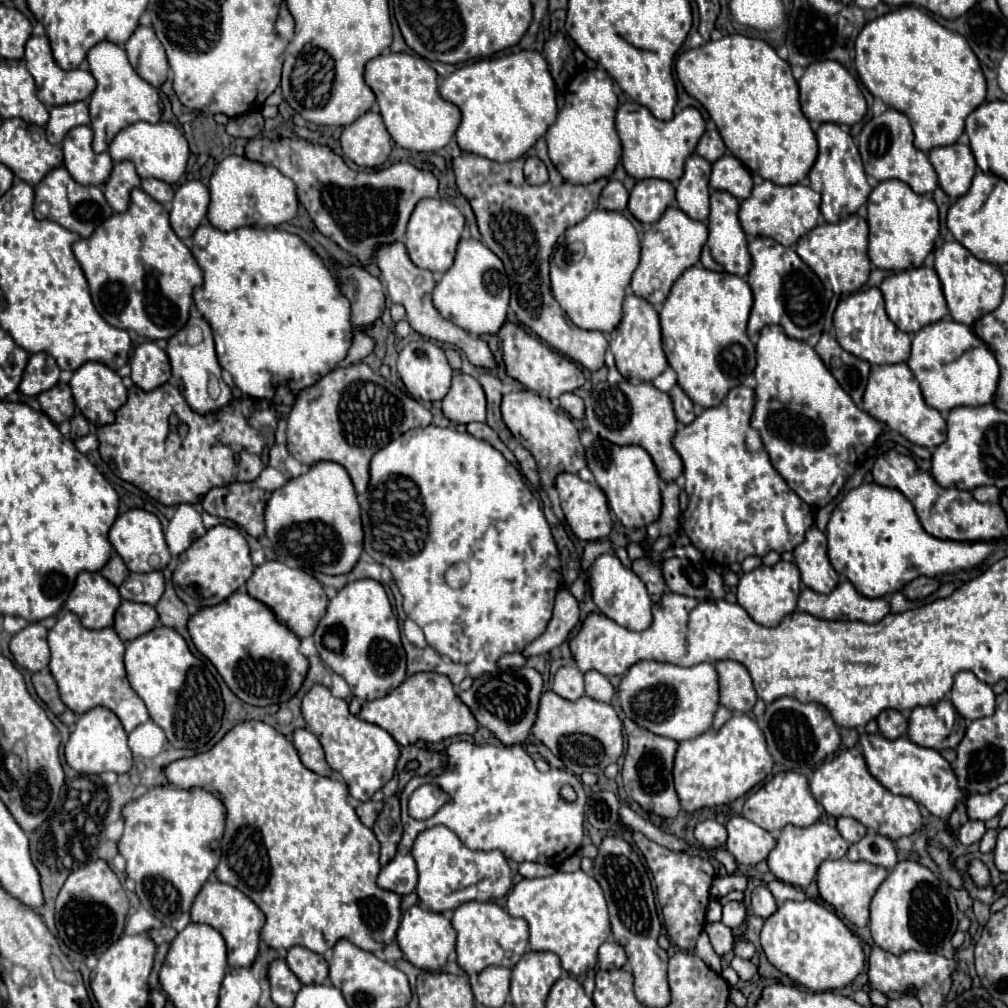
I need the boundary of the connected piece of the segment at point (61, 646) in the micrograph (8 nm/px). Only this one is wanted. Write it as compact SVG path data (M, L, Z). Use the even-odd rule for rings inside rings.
M65 612L57 624L49 630L47 636L51 648L49 670L59 686L61 702L75 714L85 714L95 706L109 708L121 720L125 732L131 732L135 726L149 720L149 712L143 700L133 692L127 682L123 668L125 644L119 640L113 628L87 630L81 626L79 618L73 612Z

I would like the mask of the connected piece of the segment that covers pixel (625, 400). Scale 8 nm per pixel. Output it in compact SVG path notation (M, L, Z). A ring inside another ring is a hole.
M599 382L589 394L585 410L587 410L587 424L593 436L621 446L637 444L645 448L653 458L659 476L665 482L675 480L683 472L681 456L671 446L677 420L673 414L673 404L669 394L657 390L649 382L643 382L639 386L631 386L629 382L617 382L617 384Z

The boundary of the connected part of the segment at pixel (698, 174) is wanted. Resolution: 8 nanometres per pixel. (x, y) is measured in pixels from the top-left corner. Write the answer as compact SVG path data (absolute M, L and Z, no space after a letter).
M697 154L685 162L685 174L677 182L677 204L693 220L705 222L709 216L709 174L711 164Z

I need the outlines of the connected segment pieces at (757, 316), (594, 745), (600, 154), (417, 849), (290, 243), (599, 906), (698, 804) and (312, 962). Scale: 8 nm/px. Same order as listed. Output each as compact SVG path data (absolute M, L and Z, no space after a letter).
M755 238L749 242L749 252L753 258L753 268L747 276L747 282L753 290L753 308L749 316L749 336L757 334L763 326L767 324L779 324L785 328L785 334L795 340L807 340L813 334L821 334L827 326L827 310L829 310L829 300L825 298L825 290L821 280L815 276L815 272L797 256L795 250L781 246L773 238Z
M553 690L543 692L535 724L531 728L535 740L543 742L559 760L563 760L569 772L581 776L583 772L599 774L607 764L617 762L623 754L623 726L611 704L595 702L593 698L579 698L569 702L557 696Z
M603 68L581 72L567 88L565 106L559 112L555 124L547 130L545 140L549 158L555 168L573 184L587 184L597 178L609 176L621 158L621 140L615 130L617 94L613 92L613 80Z
M443 824L423 830L415 838L411 854L419 870L417 896L421 904L431 912L455 910L459 904L471 900L499 900L506 896L512 887L512 872L501 850L471 850L457 838L453 830Z
M205 222L193 234L191 252L193 252L197 264L201 266L203 274L205 274L205 284L194 290L194 304L197 310L201 312L201 316L213 328L215 348L217 348L217 358L219 358L221 368L231 374L233 382L237 384L237 388L241 392L245 392L245 394L249 394L253 398L267 398L267 400L273 400L278 394L280 397L279 400L283 404L293 405L297 395L303 388L315 384L319 378L323 378L325 374L329 374L337 366L339 360L345 358L345 354L347 354L347 350L351 346L351 340L353 340L351 322L349 322L349 300L339 292L337 282L335 282L331 270L323 264L323 260L299 236L295 236L295 234L280 228L259 228L255 226L237 228L233 232L221 232L221 230L217 230L217 228L213 228L211 224Z
M583 870L555 872L545 878L523 878L507 896L507 912L523 918L531 930L531 950L555 952L561 968L573 976L581 976L597 964L599 946L611 938L607 902L595 878Z
M739 714L731 716L719 730L707 730L693 740L679 742L673 780L681 806L687 812L695 812L699 808L731 804L745 796L755 784L763 782L771 770L773 758L767 750L763 732L751 716Z
M303 946L289 948L285 960L301 984L323 984L327 978L327 960Z

